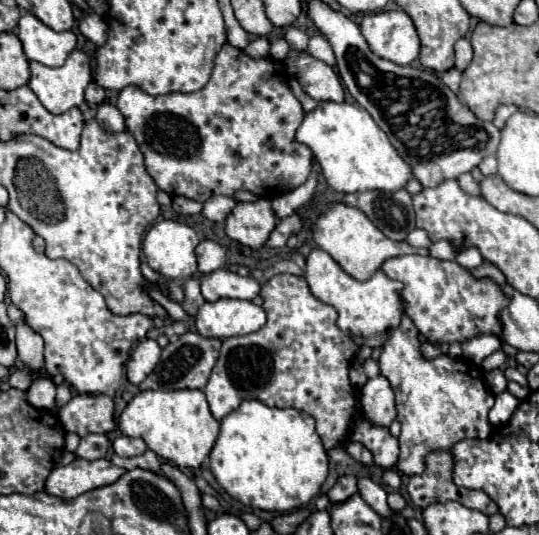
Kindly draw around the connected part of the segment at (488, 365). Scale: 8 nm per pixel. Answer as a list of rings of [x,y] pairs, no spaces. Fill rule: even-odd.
[[[498,350],[498,352],[490,354],[490,356],[482,362],[482,370],[484,370],[484,372],[490,372],[490,370],[496,370],[496,368],[502,368],[504,362],[506,362],[506,356],[504,356],[502,350]]]

